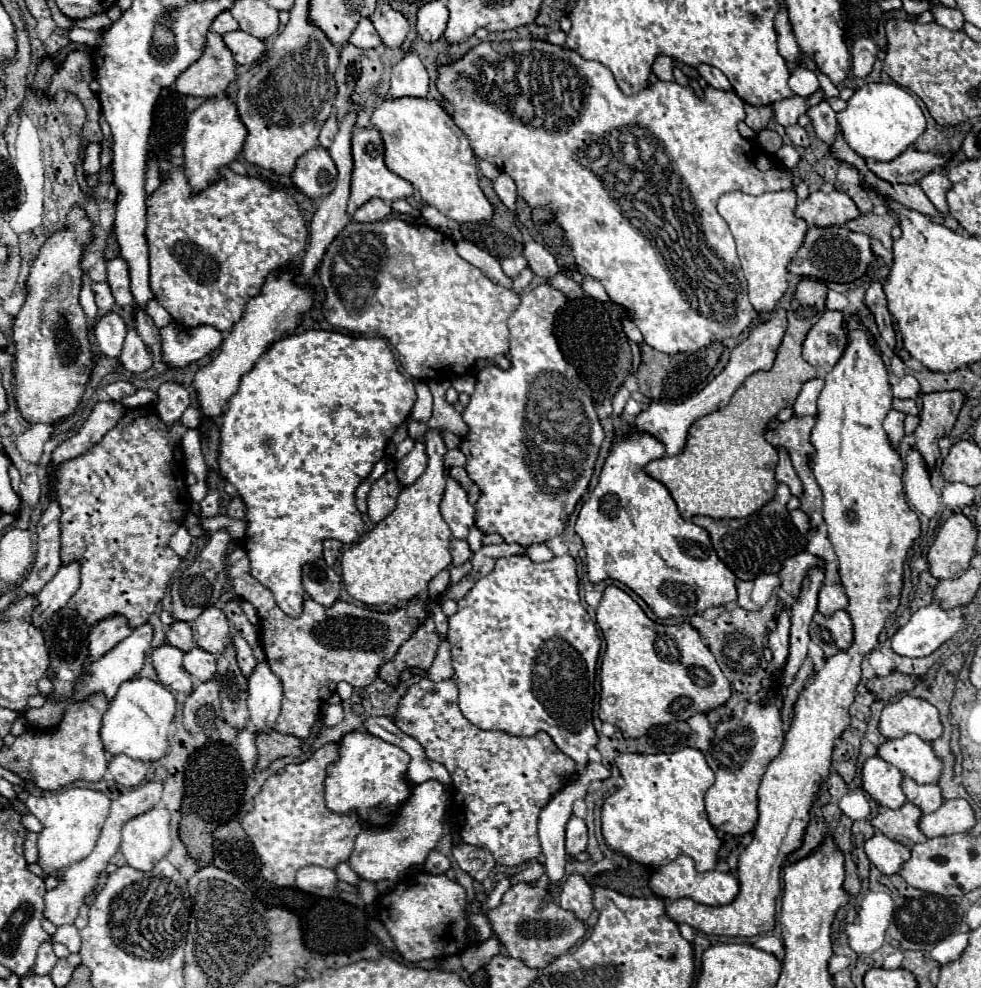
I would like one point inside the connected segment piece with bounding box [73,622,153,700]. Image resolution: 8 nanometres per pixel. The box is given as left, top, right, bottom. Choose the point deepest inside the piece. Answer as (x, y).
(122, 663)

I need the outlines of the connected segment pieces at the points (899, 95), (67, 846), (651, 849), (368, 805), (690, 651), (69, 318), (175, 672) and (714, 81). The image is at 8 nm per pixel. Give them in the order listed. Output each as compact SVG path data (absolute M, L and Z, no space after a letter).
M865 84L863 88L859 88L853 98L847 102L847 110L837 114L843 138L847 140L847 144L863 158L873 158L879 162L889 162L893 158L897 158L901 152L905 152L925 130L925 116L917 104L917 100L903 90L897 84Z
M69 788L53 792L51 796L29 796L25 802L27 810L43 824L43 830L37 838L37 864L41 870L45 870L49 876L59 878L73 862L87 858L97 844L107 814L111 812L111 802L113 800L109 800L109 796L91 788Z
M697 748L673 754L621 754L617 766L625 784L605 800L601 810L603 836L611 850L647 866L663 866L681 854L691 856L699 870L715 870L721 838L711 826L703 796L715 782L705 756Z
M349 732L339 742L339 760L327 770L325 802L333 812L357 812L365 824L389 824L395 810L409 798L413 784L405 778L409 756L401 748L363 732Z
M607 586L603 598L597 606L597 624L607 642L607 650L601 662L599 678L601 680L599 718L617 726L623 736L639 738L651 726L669 724L677 720L687 720L697 712L709 712L725 704L731 696L731 684L717 666L715 656L703 644L699 632L685 622L683 626L663 626L653 622L641 606L621 588Z
M73 206L65 226L53 232L33 260L27 278L27 298L13 320L15 340L15 398L29 424L55 424L71 416L85 392L91 376L91 350L87 340L87 320L79 304L81 258L87 242L93 240L93 224L81 206Z
M163 644L153 650L153 668L159 676L159 682L173 690L173 692L185 692L189 694L193 690L191 674L183 668L183 652L175 646Z
M699 64L697 70L707 80L707 84L711 84L713 88L719 88L719 90L729 90L731 88L727 76L723 76L723 72L719 72L719 68L709 66L709 64Z

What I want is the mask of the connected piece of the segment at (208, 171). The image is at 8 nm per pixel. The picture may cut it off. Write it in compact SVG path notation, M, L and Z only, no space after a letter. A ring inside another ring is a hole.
M227 96L211 98L201 108L197 108L187 120L187 132L183 138L183 174L193 190L193 194L201 192L209 184L221 178L221 170L227 168L241 152L247 136L247 128L239 120L235 102Z

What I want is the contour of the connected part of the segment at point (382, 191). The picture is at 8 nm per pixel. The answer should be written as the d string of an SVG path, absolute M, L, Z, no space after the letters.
M357 128L353 132L353 160L355 160L355 168L353 168L353 180L351 180L351 198L347 204L347 214L353 216L353 212L363 206L367 200L371 198L381 198L381 200L399 200L399 198L407 198L413 194L413 186L399 178L397 174L393 174L387 166L385 166L385 148L383 148L383 140L377 128Z

